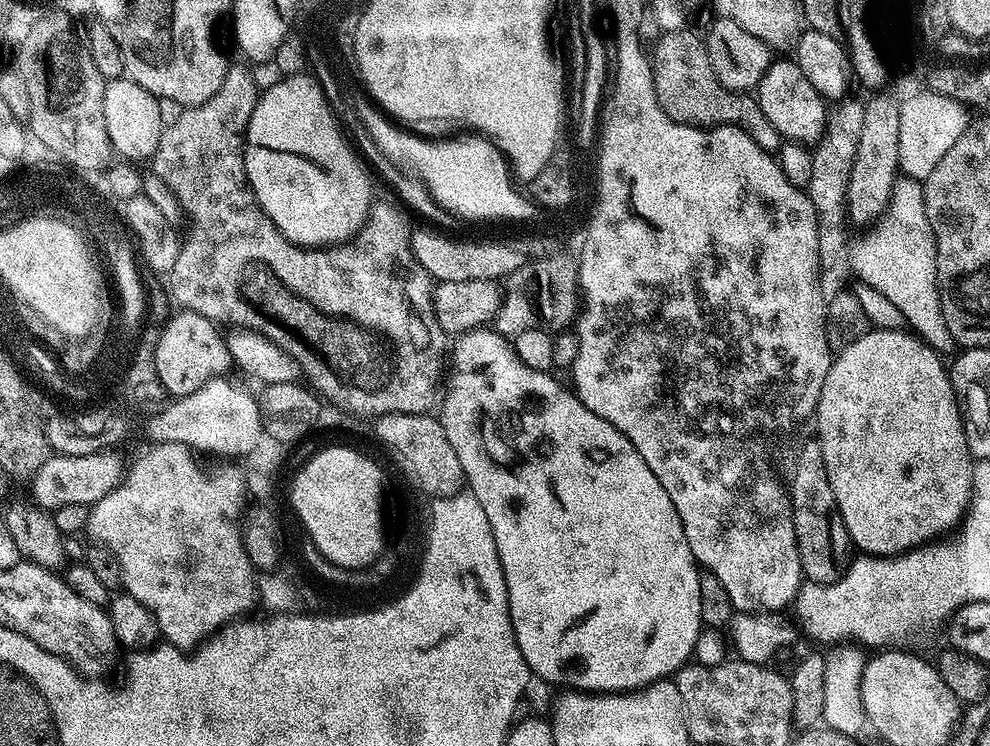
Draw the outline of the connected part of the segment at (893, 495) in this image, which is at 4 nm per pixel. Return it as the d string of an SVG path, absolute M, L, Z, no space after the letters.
M881 328L879 330L870 330L862 338L858 338L858 342L854 342L850 346L846 346L846 350L842 350L833 359L830 366L830 374L826 374L826 382L822 382L822 394L816 403L816 410L814 413L814 425L816 424L815 435L818 437L820 445L822 446L822 455L826 458L826 474L830 474L830 490L834 490L834 502L838 502L838 510L842 514L842 522L848 531L849 541L853 545L860 547L861 553L870 556L899 556L901 552L911 552L914 548L919 548L927 544L939 541L941 538L947 537L948 531L955 529L957 525L964 520L968 514L968 507L972 502L972 466L973 459L970 450L966 446L966 434L964 433L964 419L960 417L960 404L956 401L956 392L952 388L952 378L946 364L943 364L941 353L935 352L932 347L921 340L919 336L913 334L908 330L901 330L898 328Z

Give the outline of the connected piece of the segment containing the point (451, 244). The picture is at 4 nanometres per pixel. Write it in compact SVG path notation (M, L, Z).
M439 231L412 233L412 249L414 258L428 271L433 281L453 280L495 280L503 281L522 263L520 252L508 244L475 244L472 240L451 240L450 235L439 236Z

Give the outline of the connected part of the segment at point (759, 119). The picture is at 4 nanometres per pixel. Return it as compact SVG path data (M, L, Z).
M688 31L663 33L651 49L654 94L658 98L658 106L662 106L665 114L679 124L691 124L705 130L713 126L731 124L742 129L750 138L754 138L754 142L758 142L758 146L762 146L762 150L773 154L779 153L782 143L781 134L778 130L774 130L770 118L766 118L766 114L762 114L762 106L756 101L755 95L748 92L735 92L722 86L722 82L718 82L718 78L714 74L714 66L710 66L710 54L705 37L701 33L699 36L696 32Z

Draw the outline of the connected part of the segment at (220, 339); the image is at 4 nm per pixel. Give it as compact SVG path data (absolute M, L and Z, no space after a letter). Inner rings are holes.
M187 310L177 311L177 316L167 321L161 330L156 346L157 376L169 397L179 398L194 394L206 382L223 377L227 368L233 367L228 352L228 341L213 321L202 314Z

